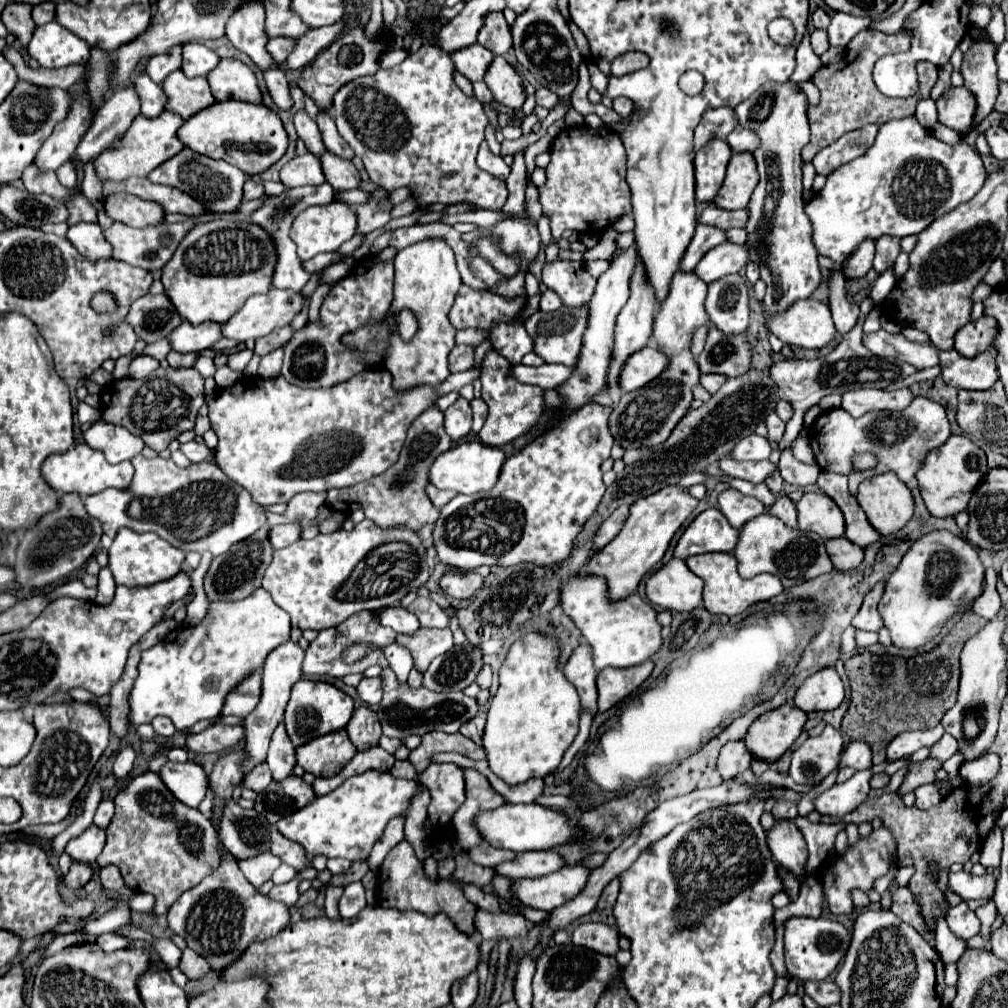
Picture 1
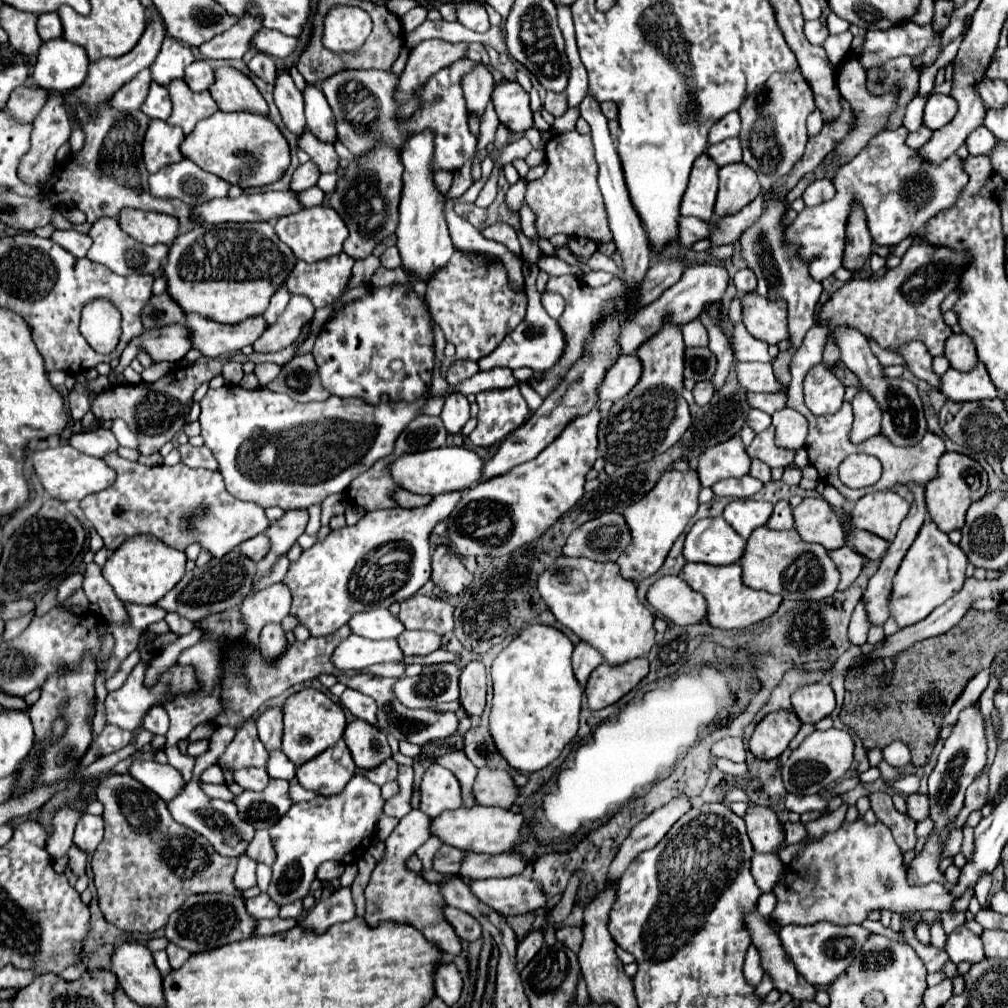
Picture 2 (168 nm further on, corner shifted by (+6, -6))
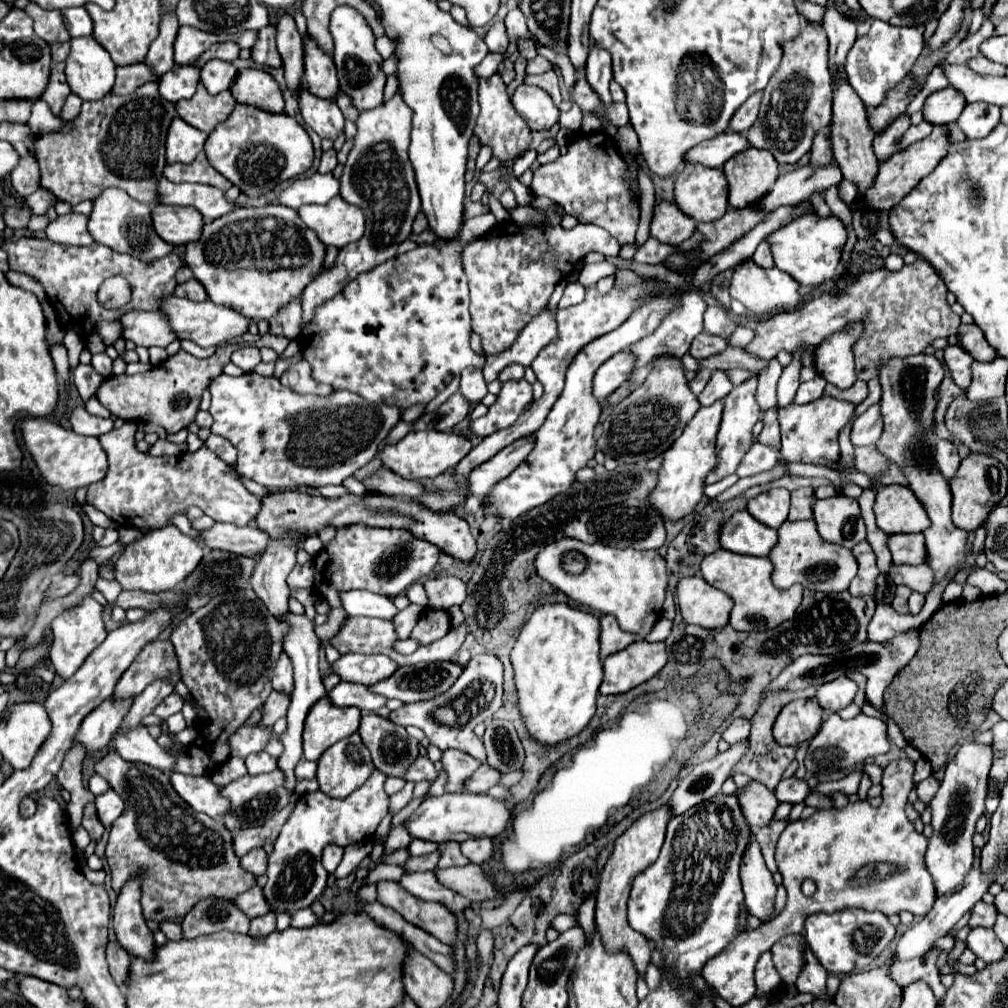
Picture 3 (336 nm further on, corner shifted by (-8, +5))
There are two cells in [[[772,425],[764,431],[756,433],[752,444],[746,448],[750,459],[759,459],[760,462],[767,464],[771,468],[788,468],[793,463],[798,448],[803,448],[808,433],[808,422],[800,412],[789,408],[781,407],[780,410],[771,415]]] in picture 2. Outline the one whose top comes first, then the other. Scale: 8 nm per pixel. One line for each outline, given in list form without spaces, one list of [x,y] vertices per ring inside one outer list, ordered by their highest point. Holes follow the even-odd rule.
[[[781,407],[771,415],[772,426],[776,428],[776,444],[781,448],[797,450],[803,448],[808,433],[808,422],[800,412]]]
[[[772,425],[756,433],[752,444],[746,448],[750,459],[759,459],[771,468],[788,468],[795,458],[795,450],[781,448],[776,444],[776,428]]]

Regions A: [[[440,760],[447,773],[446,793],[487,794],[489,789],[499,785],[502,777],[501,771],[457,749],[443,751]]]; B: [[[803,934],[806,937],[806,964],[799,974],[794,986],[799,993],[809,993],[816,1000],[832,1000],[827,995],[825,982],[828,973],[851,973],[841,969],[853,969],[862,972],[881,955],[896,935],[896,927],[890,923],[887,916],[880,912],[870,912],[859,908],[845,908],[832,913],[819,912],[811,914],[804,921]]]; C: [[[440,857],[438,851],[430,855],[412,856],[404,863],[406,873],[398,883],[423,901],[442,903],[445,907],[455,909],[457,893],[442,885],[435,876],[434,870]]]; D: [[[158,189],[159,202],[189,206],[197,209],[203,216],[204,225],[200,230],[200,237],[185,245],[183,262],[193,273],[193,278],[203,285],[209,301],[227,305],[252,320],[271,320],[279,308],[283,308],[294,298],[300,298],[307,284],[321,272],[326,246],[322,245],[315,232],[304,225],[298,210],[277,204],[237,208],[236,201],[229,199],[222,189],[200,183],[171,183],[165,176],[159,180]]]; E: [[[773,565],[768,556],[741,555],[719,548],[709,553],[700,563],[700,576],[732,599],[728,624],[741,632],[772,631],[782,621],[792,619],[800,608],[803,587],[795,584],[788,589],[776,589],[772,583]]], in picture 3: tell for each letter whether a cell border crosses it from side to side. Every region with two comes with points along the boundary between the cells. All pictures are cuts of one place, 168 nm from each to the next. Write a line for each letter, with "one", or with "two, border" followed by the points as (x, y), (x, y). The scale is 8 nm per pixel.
A: two, border (482, 764), (467, 780), (465, 784), (466, 791)
B: two, border (808, 947), (812, 955), (826, 971)
C: two, border (433, 870), (419, 871), (406, 872)
D: two, border (236, 208), (220, 216), (204, 224)
E: one

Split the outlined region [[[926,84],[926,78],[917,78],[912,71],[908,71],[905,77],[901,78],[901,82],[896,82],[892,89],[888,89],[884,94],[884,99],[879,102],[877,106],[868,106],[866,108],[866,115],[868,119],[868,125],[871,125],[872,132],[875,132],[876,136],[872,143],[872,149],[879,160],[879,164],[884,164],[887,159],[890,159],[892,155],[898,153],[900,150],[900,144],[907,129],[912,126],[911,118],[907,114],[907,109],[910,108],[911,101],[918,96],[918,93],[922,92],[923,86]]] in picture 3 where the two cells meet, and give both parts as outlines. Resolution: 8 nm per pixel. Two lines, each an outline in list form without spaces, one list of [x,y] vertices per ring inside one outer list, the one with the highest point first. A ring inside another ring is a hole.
[[[908,71],[901,82],[896,82],[892,89],[888,89],[884,94],[884,99],[877,106],[868,106],[866,115],[868,125],[871,125],[872,132],[880,135],[885,132],[885,128],[899,117],[907,114],[911,101],[922,92],[926,84],[926,78],[917,78],[912,71]]]
[[[905,114],[889,124],[885,128],[885,132],[875,136],[872,149],[879,164],[884,164],[887,159],[899,152],[903,136],[907,129],[910,129],[910,126],[912,126],[911,118]]]

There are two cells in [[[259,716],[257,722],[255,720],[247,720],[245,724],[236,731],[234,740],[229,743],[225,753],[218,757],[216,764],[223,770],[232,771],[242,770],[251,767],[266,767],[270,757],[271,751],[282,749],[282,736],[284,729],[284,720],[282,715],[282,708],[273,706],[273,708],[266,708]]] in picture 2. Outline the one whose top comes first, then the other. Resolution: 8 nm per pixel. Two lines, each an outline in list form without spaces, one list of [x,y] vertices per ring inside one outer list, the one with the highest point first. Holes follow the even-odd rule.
[[[273,706],[266,708],[257,720],[258,736],[268,752],[282,749],[284,720],[282,708]]]
[[[247,720],[236,731],[234,740],[229,743],[225,753],[218,757],[216,764],[223,770],[242,770],[251,767],[266,767],[270,752],[265,749],[258,736],[255,720]]]

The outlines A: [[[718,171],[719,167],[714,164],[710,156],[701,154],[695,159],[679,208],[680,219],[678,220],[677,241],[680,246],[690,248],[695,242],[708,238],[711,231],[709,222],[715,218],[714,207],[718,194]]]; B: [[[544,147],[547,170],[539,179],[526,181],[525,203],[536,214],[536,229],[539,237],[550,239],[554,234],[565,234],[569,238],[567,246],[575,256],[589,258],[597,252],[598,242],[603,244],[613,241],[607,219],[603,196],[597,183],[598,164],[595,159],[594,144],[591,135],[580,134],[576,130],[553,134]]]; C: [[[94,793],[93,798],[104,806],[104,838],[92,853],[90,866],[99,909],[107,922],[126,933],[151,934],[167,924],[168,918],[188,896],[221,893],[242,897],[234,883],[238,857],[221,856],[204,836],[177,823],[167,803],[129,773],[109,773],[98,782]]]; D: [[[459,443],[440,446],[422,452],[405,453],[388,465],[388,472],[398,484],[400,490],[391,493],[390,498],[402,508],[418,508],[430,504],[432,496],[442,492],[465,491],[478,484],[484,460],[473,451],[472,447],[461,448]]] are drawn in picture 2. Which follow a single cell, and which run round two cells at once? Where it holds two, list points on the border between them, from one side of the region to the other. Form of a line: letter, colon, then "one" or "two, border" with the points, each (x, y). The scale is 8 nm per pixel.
A: two, border (680, 217), (693, 216), (708, 222)
B: two, border (569, 237), (580, 236), (593, 239), (596, 242)
C: one
D: two, border (400, 489), (407, 489), (419, 494), (428, 494), (431, 497)

